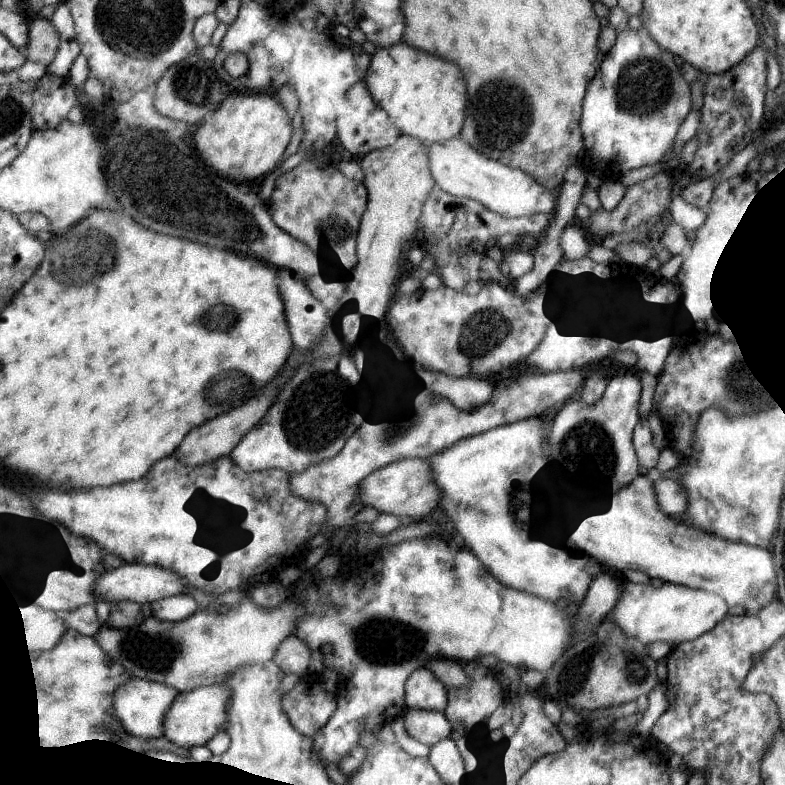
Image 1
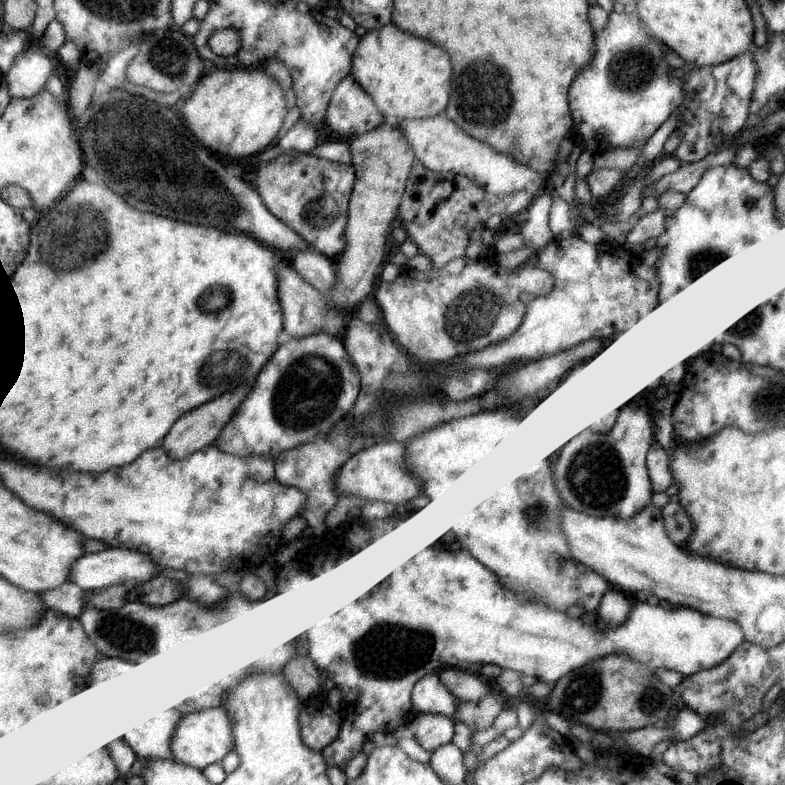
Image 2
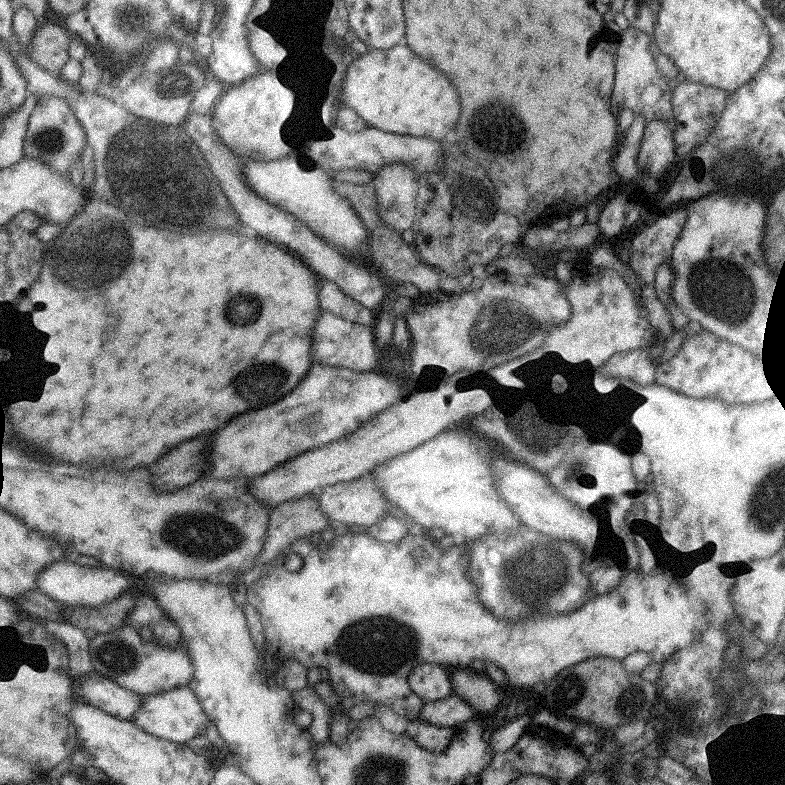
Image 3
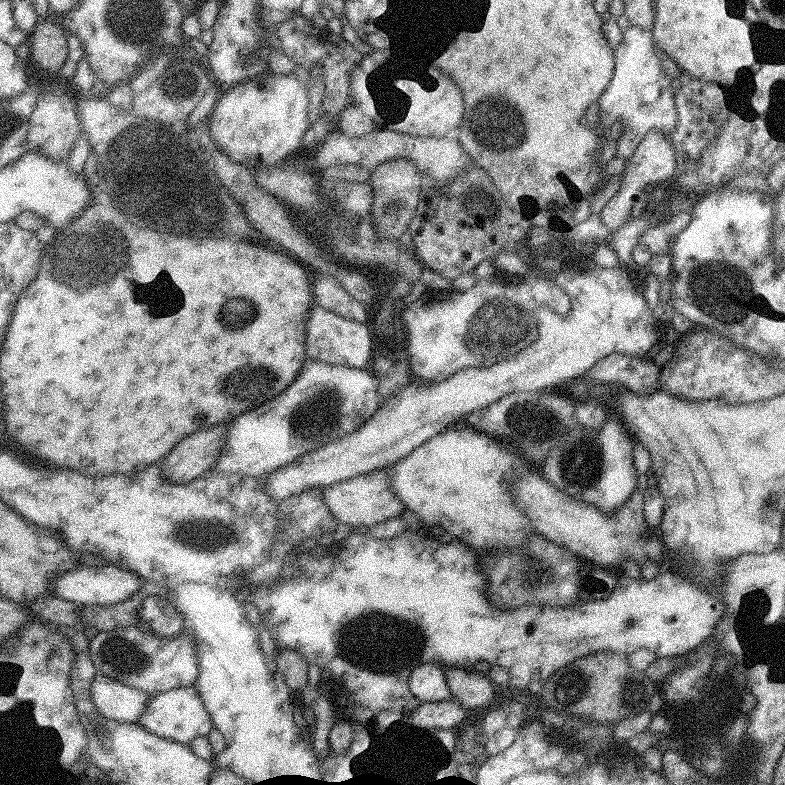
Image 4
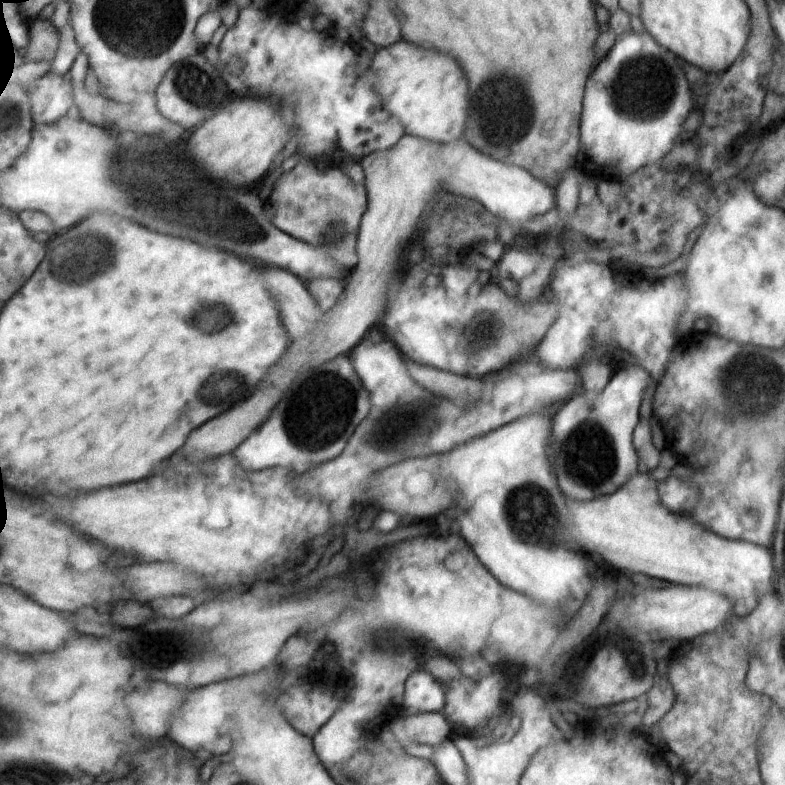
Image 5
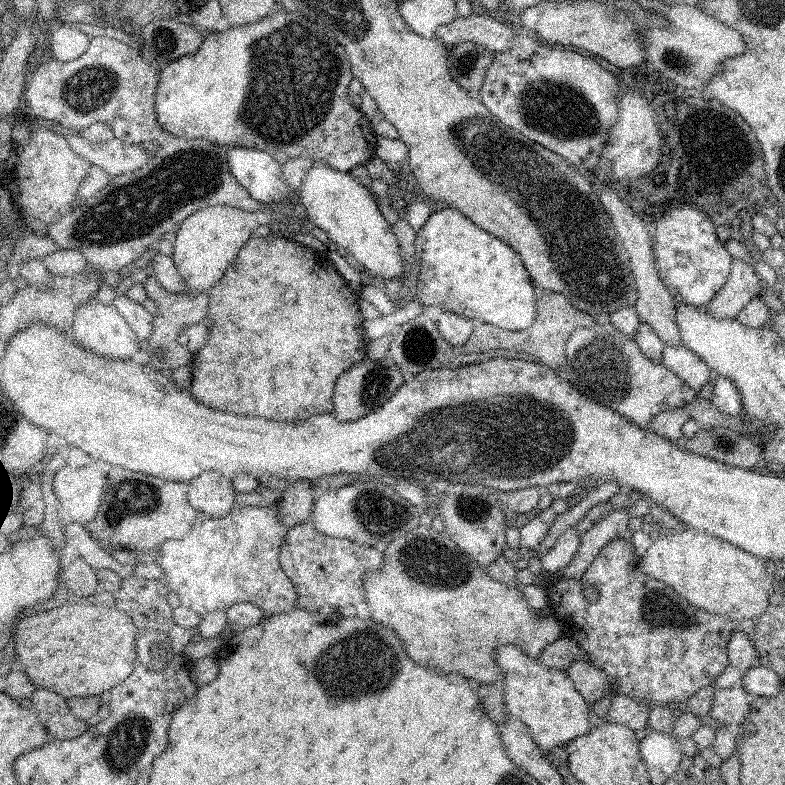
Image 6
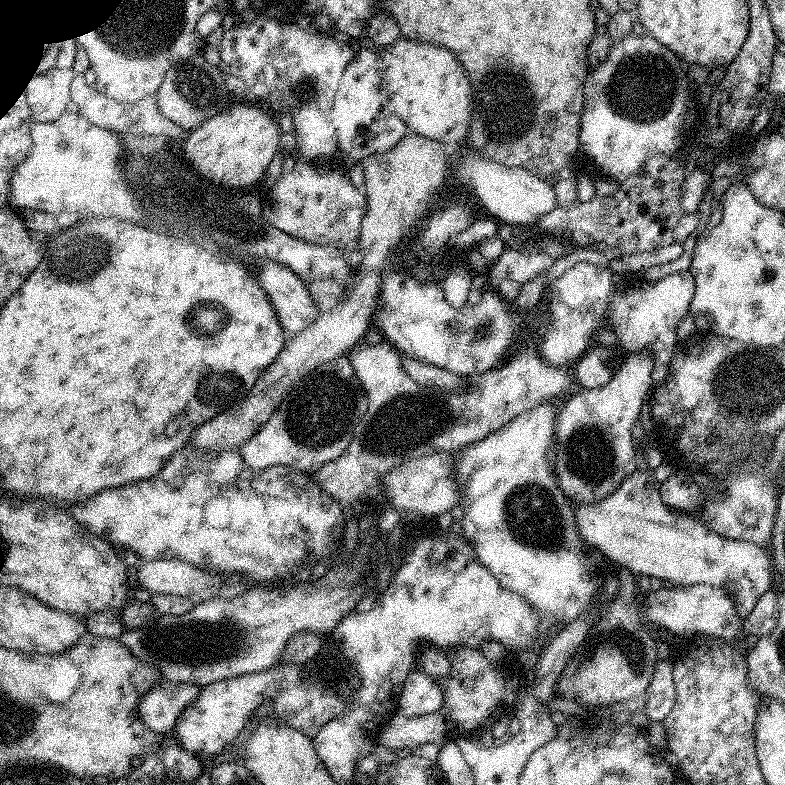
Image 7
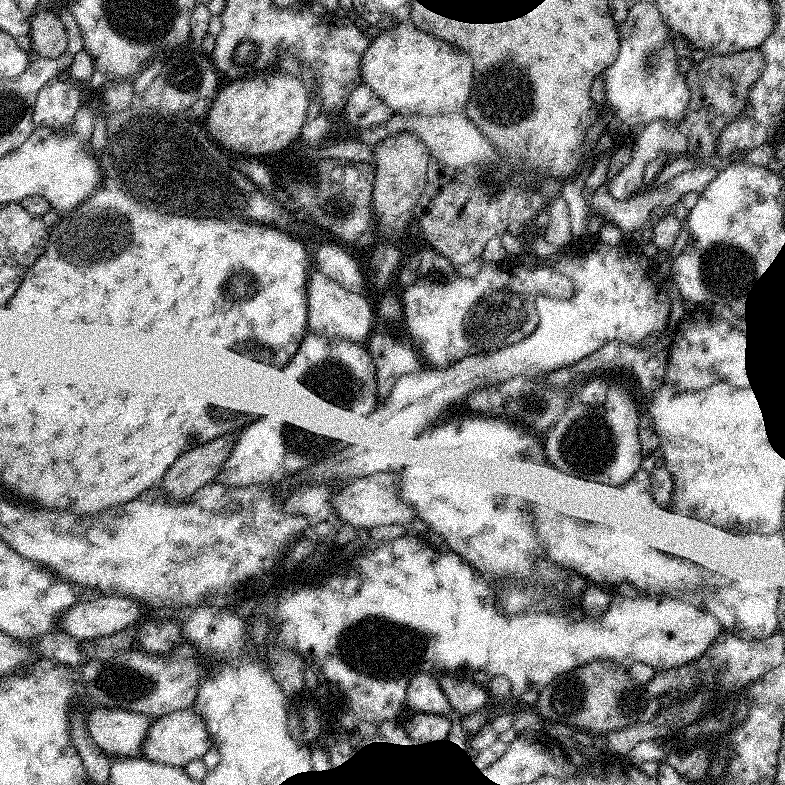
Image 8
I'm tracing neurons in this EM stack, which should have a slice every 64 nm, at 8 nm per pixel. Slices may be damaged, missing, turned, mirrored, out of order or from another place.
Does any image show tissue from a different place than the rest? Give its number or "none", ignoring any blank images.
6

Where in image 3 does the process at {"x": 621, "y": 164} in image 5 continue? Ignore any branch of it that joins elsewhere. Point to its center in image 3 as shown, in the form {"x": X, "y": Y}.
{"x": 636, "y": 67}

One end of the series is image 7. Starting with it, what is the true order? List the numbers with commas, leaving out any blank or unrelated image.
7, 5, 1, 2, 8, 4, 3

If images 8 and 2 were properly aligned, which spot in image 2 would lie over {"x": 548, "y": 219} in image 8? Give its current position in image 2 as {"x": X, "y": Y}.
{"x": 529, "y": 216}

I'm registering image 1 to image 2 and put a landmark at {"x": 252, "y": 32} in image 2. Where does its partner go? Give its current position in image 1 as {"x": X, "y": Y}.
{"x": 264, "y": 50}

